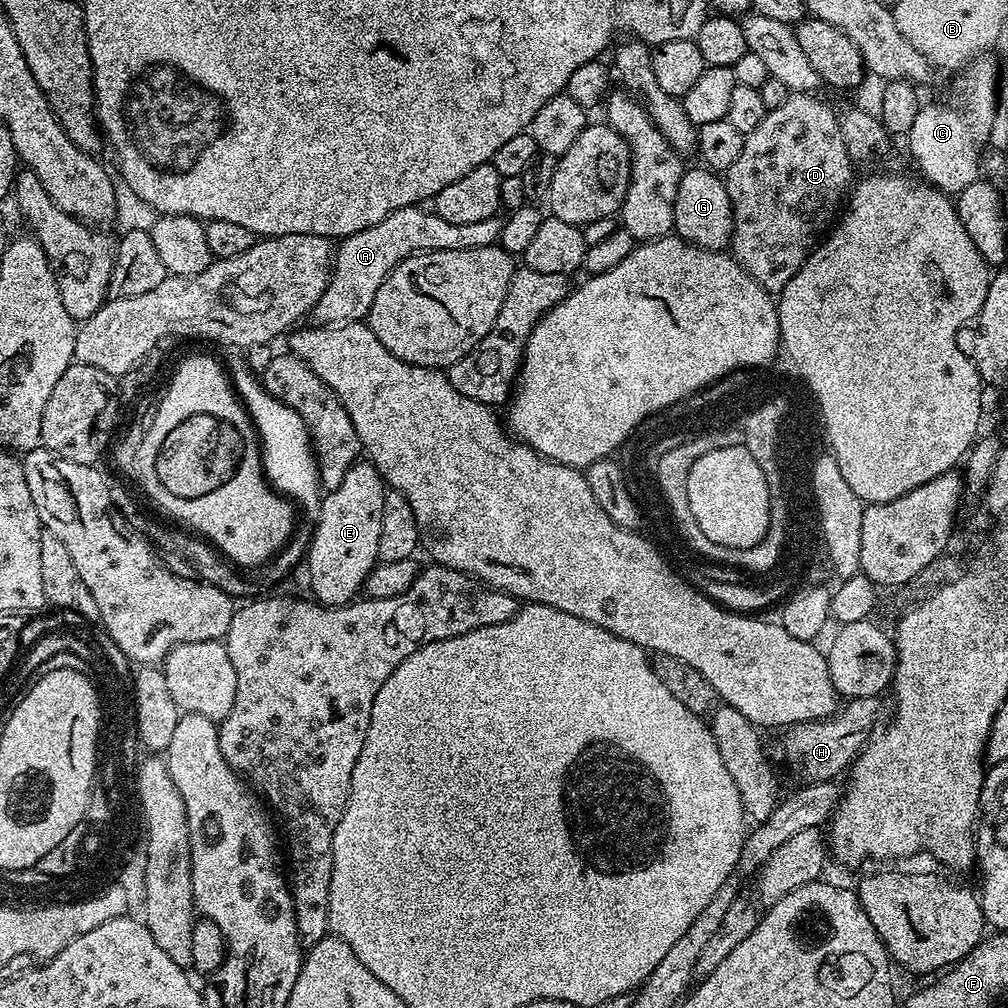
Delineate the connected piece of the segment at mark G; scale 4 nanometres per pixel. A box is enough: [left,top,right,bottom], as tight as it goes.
[674,166,732,252]

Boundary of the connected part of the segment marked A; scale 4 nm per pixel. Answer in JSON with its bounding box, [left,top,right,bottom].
[310,206,502,325]

